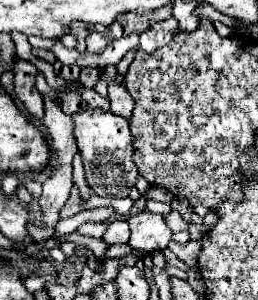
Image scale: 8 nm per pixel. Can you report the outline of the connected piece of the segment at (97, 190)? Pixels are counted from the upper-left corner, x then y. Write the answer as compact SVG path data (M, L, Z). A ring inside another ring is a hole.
M86 108L72 114L72 122L74 122L76 146L82 154L86 168L86 182L90 184L92 192L104 198L126 198L138 176L138 168L134 166L132 160L134 136L130 134L128 120L116 116L112 110Z

